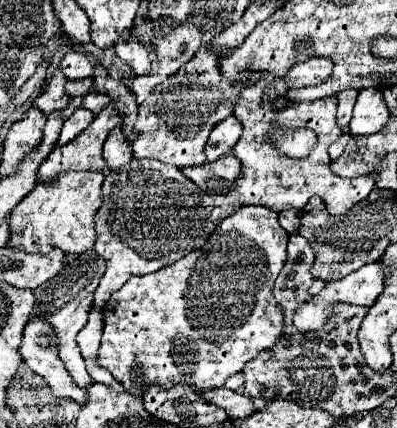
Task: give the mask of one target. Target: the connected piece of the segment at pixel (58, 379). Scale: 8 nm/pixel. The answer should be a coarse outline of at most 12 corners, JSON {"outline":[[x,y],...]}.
{"outline":[[29,319],[19,353],[57,397],[87,401],[57,355],[53,327]]}

